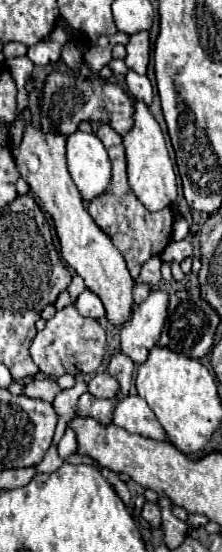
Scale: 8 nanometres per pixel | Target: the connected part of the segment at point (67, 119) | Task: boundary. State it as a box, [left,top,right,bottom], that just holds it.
[41,72,133,136]

